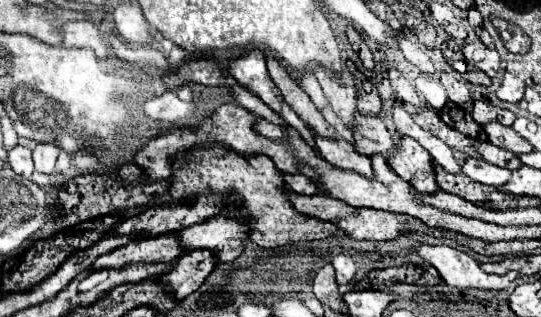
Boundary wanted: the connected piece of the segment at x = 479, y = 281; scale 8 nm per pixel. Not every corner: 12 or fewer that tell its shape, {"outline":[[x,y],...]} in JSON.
{"outline":[[419,244],[445,284],[505,290],[521,272],[487,274],[473,256],[451,246]]}

